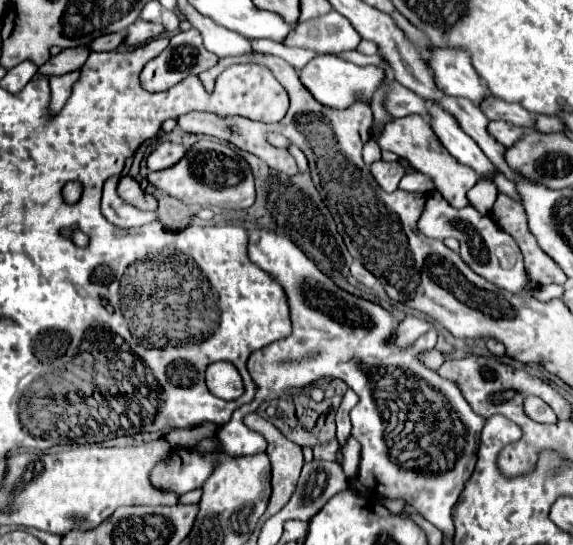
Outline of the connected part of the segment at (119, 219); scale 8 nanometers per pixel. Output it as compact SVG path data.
M112 176L106 180L102 191L102 214L108 222L112 222L118 228L130 230L146 226L154 220L158 220L156 212L142 212L130 204L126 204L117 194L117 186L120 176Z

